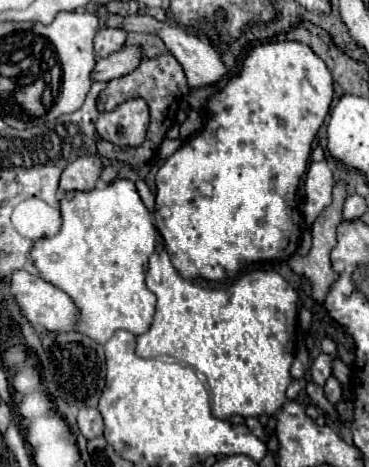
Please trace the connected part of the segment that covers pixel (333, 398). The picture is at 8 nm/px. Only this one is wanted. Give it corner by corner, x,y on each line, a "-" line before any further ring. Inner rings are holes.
332,376
326,384
324,384
324,392
326,392
326,398
332,402
332,404
336,404
338,400
340,400
340,396
342,396
342,390
340,390
340,382

